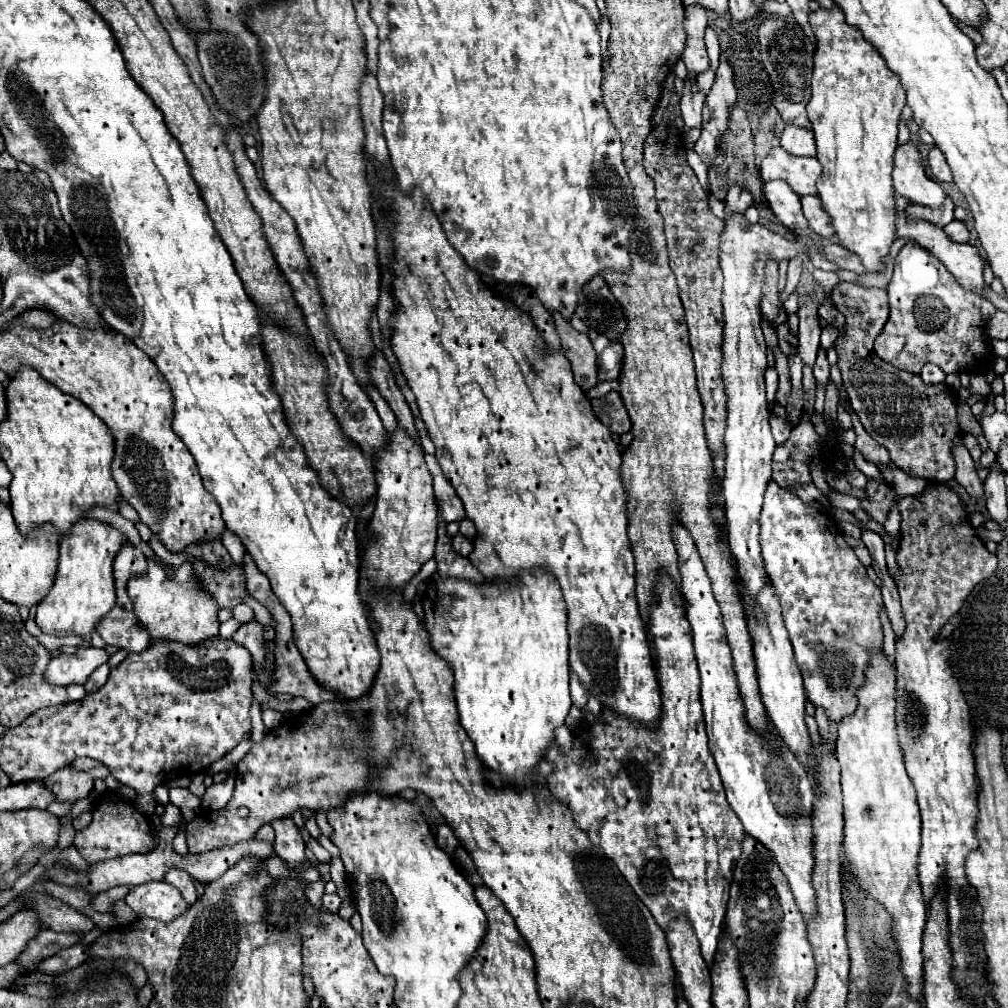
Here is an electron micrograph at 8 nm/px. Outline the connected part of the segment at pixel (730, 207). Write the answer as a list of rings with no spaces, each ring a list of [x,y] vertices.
[[[731,185],[725,197],[725,217],[729,217],[731,213],[743,213],[751,205],[753,205],[753,195],[743,185]]]

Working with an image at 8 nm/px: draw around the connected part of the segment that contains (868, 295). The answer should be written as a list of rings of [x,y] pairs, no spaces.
[[[843,281],[833,287],[831,299],[841,313],[849,313],[845,315],[847,339],[835,345],[839,355],[837,365],[849,393],[849,403],[859,415],[865,431],[889,451],[893,465],[907,475],[939,483],[951,481],[955,475],[951,445],[953,439],[961,435],[957,425],[957,399],[953,391],[947,383],[923,383],[919,375],[899,371],[875,355],[873,341],[889,317],[885,289],[869,289]]]

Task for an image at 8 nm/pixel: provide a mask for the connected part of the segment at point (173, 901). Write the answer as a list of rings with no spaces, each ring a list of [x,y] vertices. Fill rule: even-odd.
[[[149,881],[145,885],[137,885],[129,891],[125,901],[139,917],[151,917],[163,923],[173,921],[189,909],[181,893],[165,881]]]

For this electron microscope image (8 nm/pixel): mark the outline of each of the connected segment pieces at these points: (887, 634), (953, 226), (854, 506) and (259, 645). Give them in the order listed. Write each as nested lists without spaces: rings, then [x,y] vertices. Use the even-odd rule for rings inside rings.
[[[883,607],[879,611],[879,619],[881,619],[881,627],[883,627],[883,651],[887,653],[889,661],[893,663],[893,657],[895,657],[895,633],[893,633],[891,621],[887,617],[887,611]]]
[[[953,219],[953,221],[951,221],[947,227],[943,227],[943,229],[945,229],[947,237],[949,237],[951,241],[955,241],[955,243],[967,243],[967,241],[969,241],[969,231],[967,231],[967,227],[965,227],[963,221]]]
[[[831,489],[831,493],[829,493],[829,501],[837,509],[845,509],[845,511],[857,511],[857,509],[861,509],[861,501],[857,497],[843,495],[843,493],[835,491],[835,489]]]
[[[251,621],[251,623],[245,623],[237,629],[237,633],[233,635],[233,641],[243,645],[251,655],[253,655],[253,661],[255,663],[261,663],[263,657],[265,657],[265,643],[263,643],[263,625],[259,625],[257,621]]]

